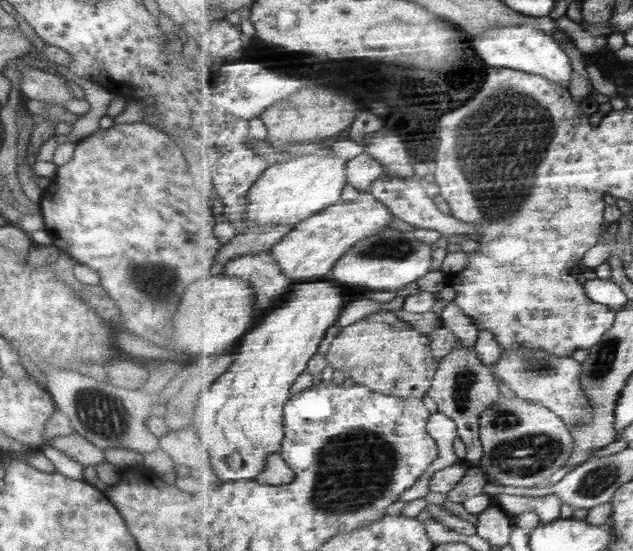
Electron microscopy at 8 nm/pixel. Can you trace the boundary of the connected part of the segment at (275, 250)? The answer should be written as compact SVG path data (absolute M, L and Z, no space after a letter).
M363 192L360 199L336 204L314 214L311 218L299 223L282 242L271 249L271 254L283 269L283 272L296 283L326 279L339 259L355 246L380 230L388 228L393 213L386 203L382 203L371 192Z

